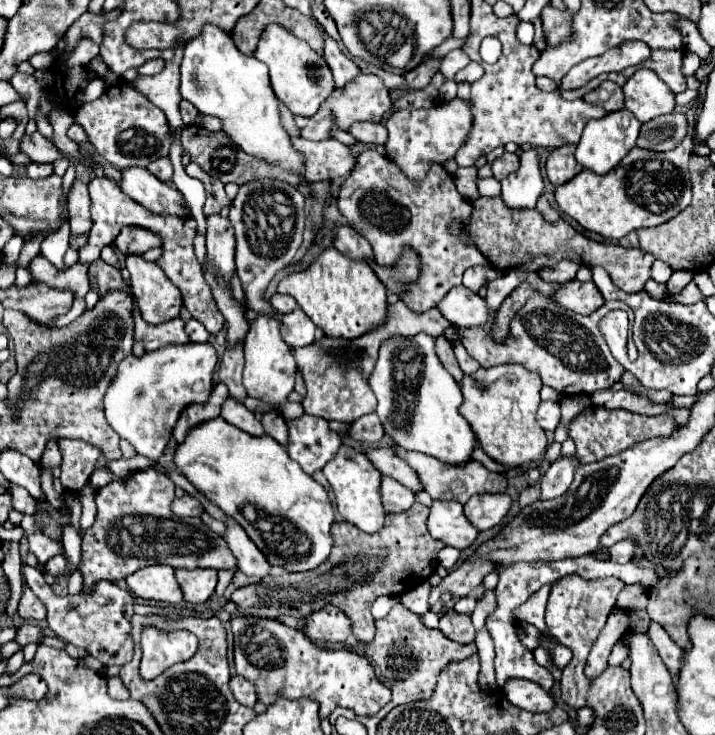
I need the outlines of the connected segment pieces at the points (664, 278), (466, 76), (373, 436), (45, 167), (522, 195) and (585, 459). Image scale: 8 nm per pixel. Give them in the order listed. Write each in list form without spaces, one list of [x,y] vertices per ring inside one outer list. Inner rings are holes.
[[[654,260],[654,264],[652,264],[652,280],[656,280],[656,282],[668,282],[670,274],[672,274],[672,270],[670,270],[670,266],[666,262]]]
[[[470,62],[466,68],[462,68],[458,74],[456,74],[456,82],[460,82],[460,80],[466,80],[466,82],[474,82],[474,80],[478,80],[480,76],[482,76],[482,66],[480,64],[476,64],[476,62]]]
[[[366,414],[364,418],[358,418],[352,428],[350,428],[350,436],[360,440],[360,442],[378,442],[384,436],[384,428],[380,424],[380,420],[376,418],[376,414]]]
[[[32,162],[32,164],[28,166],[28,176],[30,176],[30,178],[40,180],[40,178],[46,178],[46,176],[52,176],[52,174],[54,174],[54,166],[52,166],[52,164]]]
[[[528,150],[522,154],[518,172],[502,180],[500,196],[508,208],[526,210],[536,206],[536,200],[540,198],[542,188],[544,188],[544,182],[542,182],[542,174],[538,166],[538,154],[536,150]]]
[[[590,406],[574,418],[574,422],[570,424],[570,436],[576,442],[576,454],[580,456],[580,462],[590,464],[590,462],[598,462],[606,456],[620,454],[622,450],[626,450],[646,438],[668,436],[672,432],[672,422],[674,422],[674,418],[670,414],[642,416],[642,414],[628,414],[628,410],[622,410],[622,408],[610,410],[610,408]]]

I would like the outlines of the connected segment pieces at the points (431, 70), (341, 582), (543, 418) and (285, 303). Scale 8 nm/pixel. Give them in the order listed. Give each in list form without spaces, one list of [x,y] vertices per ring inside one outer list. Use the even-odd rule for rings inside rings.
[[[434,58],[434,60],[428,60],[428,62],[420,64],[418,68],[406,72],[406,74],[404,74],[404,82],[406,82],[406,86],[412,88],[412,90],[418,90],[418,88],[428,86],[430,78],[438,72],[438,62],[440,62],[440,60]]]
[[[416,502],[408,512],[386,514],[386,522],[376,534],[364,534],[350,522],[334,522],[330,534],[334,538],[332,552],[326,562],[310,572],[282,574],[262,578],[256,584],[238,588],[232,600],[238,604],[238,614],[252,614],[262,618],[278,618],[278,614],[302,618],[320,606],[334,604],[346,612],[352,622],[352,634],[358,642],[368,644],[374,640],[374,618],[370,606],[378,596],[398,596],[428,580],[436,570],[436,554],[444,544],[434,540],[426,530],[428,506]],[[352,576],[362,576],[352,580]],[[348,586],[348,588],[344,588]]]
[[[544,400],[540,402],[538,408],[538,424],[546,430],[546,432],[554,432],[560,420],[560,406],[554,400]]]
[[[276,292],[276,294],[270,298],[270,304],[272,304],[272,306],[278,306],[278,312],[282,312],[282,314],[286,314],[288,310],[292,310],[292,308],[298,306],[296,300],[294,300],[290,294],[280,294],[280,292]]]

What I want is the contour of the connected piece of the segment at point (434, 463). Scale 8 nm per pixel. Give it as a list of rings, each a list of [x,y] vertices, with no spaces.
[[[394,444],[394,452],[398,458],[402,458],[406,464],[410,464],[424,490],[434,498],[434,500],[456,500],[460,504],[466,504],[470,500],[470,496],[474,494],[484,494],[484,492],[504,492],[506,490],[506,478],[496,474],[496,472],[490,472],[486,470],[480,462],[476,460],[468,460],[466,464],[444,464],[428,454],[422,454],[422,452],[414,452],[414,450],[406,450],[402,446],[396,446]]]

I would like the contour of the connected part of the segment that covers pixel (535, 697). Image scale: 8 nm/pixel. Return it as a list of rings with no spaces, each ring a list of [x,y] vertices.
[[[508,678],[506,684],[502,686],[502,692],[514,706],[530,712],[550,710],[554,706],[554,700],[550,698],[548,692],[544,692],[540,686],[524,678]]]

